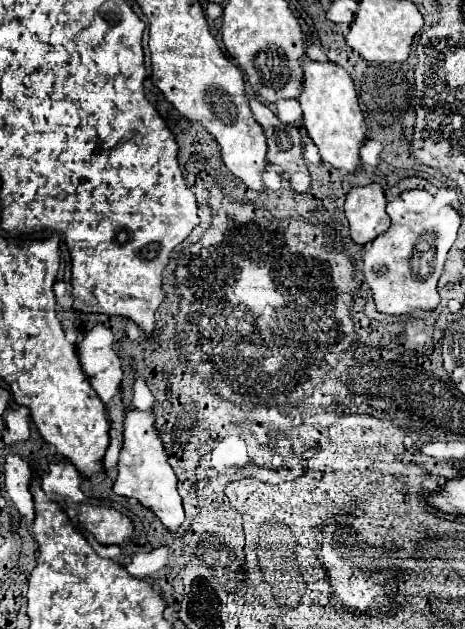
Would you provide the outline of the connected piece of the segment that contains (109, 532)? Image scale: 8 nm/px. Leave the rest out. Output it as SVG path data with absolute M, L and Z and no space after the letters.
M88 504L78 514L78 520L100 544L122 544L134 532L132 522L124 514L106 506Z

